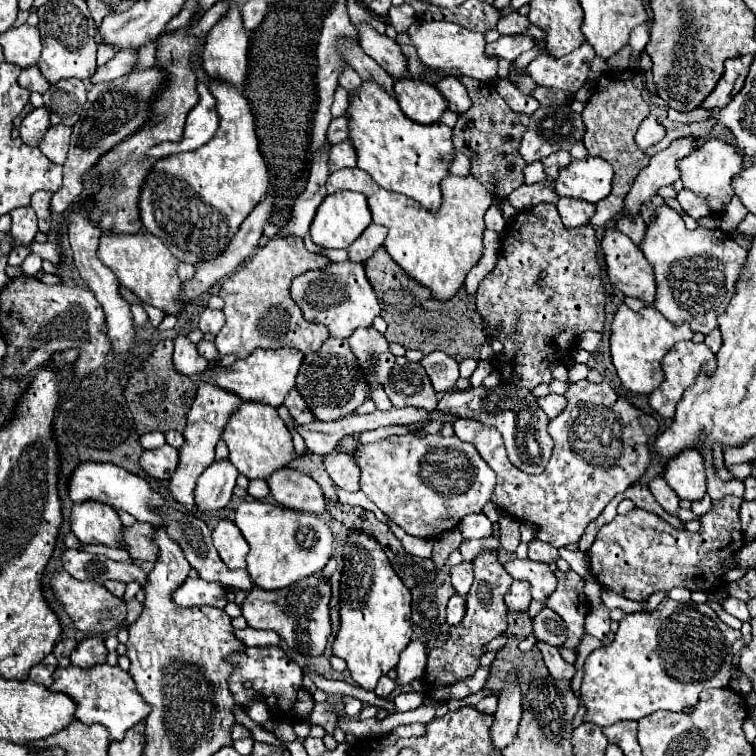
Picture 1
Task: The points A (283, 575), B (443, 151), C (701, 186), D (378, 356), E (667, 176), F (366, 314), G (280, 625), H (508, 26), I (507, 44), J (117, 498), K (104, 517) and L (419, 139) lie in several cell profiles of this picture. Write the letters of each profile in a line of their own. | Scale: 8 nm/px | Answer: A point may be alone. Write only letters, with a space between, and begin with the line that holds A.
A
B L
C
D
E
F
G
H
I
J
K

